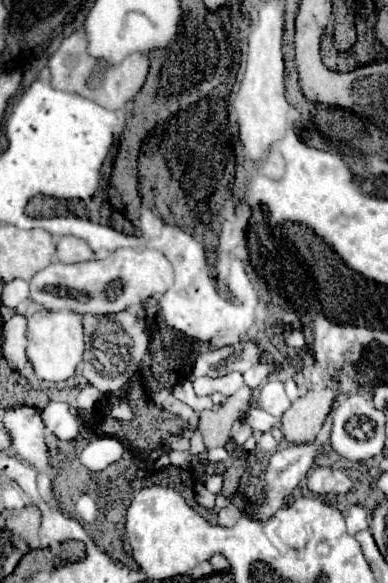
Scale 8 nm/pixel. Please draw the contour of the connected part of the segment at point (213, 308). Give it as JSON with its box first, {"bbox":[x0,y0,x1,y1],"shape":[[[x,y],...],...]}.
{"bbox":[151,224,243,346],"shape":[[[165,224],[161,230],[161,236],[151,240],[151,246],[161,250],[167,256],[167,260],[173,264],[173,270],[175,270],[175,284],[173,284],[173,288],[169,288],[163,294],[163,298],[159,302],[165,322],[171,328],[175,328],[195,340],[215,342],[215,346],[237,342],[239,334],[243,330],[243,312],[239,306],[223,300],[217,294],[211,278],[209,278],[207,256],[205,256],[203,244],[197,242],[191,234],[187,234],[179,226]]]}

